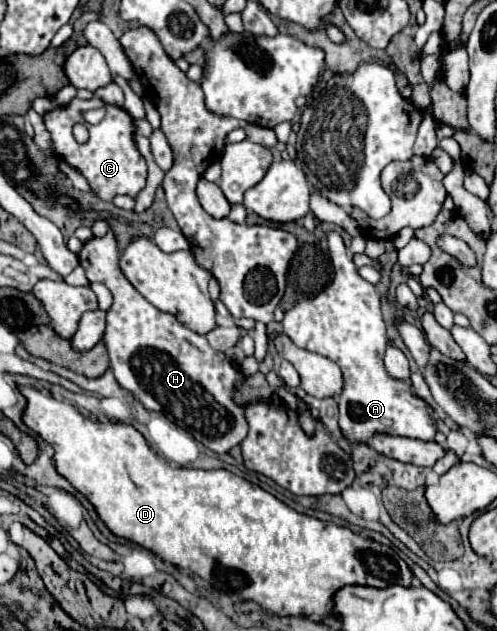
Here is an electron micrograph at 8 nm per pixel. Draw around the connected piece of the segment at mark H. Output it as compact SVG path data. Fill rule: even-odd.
M113 230L103 238L87 240L79 252L79 264L85 268L87 278L105 284L113 294L101 340L107 346L117 382L133 392L147 410L161 412L177 426L183 426L183 430L189 430L209 450L217 454L229 452L247 436L245 406L237 406L233 400L235 386L243 380L243 374L223 354L215 352L205 336L189 330L173 314L161 312L147 302L119 270L119 256Z

